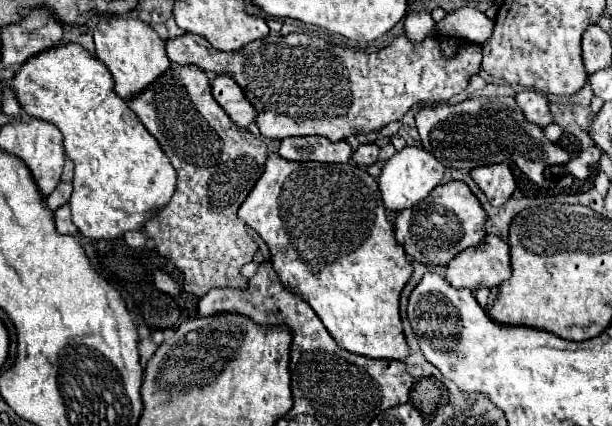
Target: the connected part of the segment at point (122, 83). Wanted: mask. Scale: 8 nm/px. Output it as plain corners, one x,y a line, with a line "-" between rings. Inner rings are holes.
103,18
95,28
95,56
109,68
115,80
115,92
123,98
135,98
151,86
161,74
171,68
165,52
165,42
159,34
145,22
135,18

